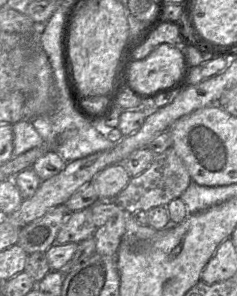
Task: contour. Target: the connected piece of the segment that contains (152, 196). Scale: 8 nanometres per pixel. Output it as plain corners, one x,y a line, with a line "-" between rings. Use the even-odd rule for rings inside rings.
173,149
157,154
152,164
140,175
131,178
128,185
114,198
115,203
128,213
138,210
149,211
157,206
167,206
172,200
180,198
192,182
191,176
180,157

